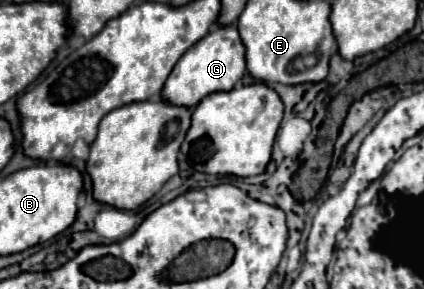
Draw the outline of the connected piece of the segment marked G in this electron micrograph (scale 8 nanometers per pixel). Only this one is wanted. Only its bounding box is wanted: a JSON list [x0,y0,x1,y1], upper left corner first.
[162,25,246,107]

